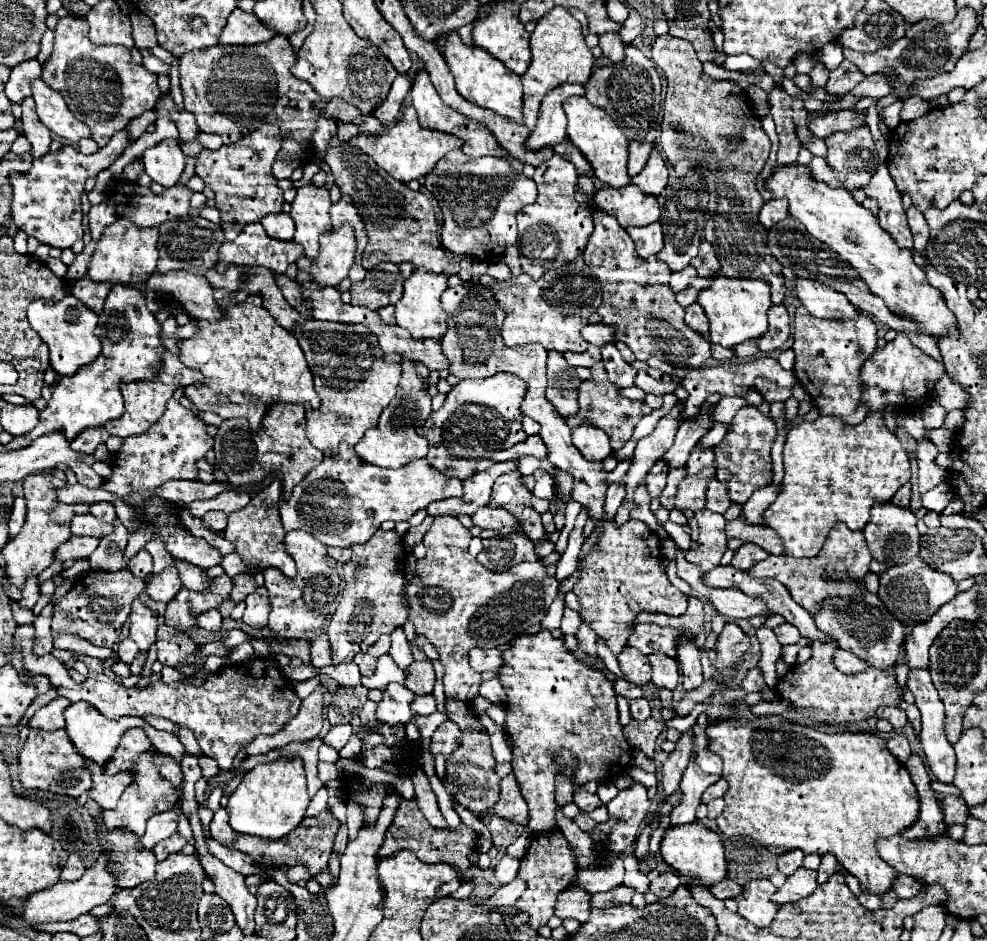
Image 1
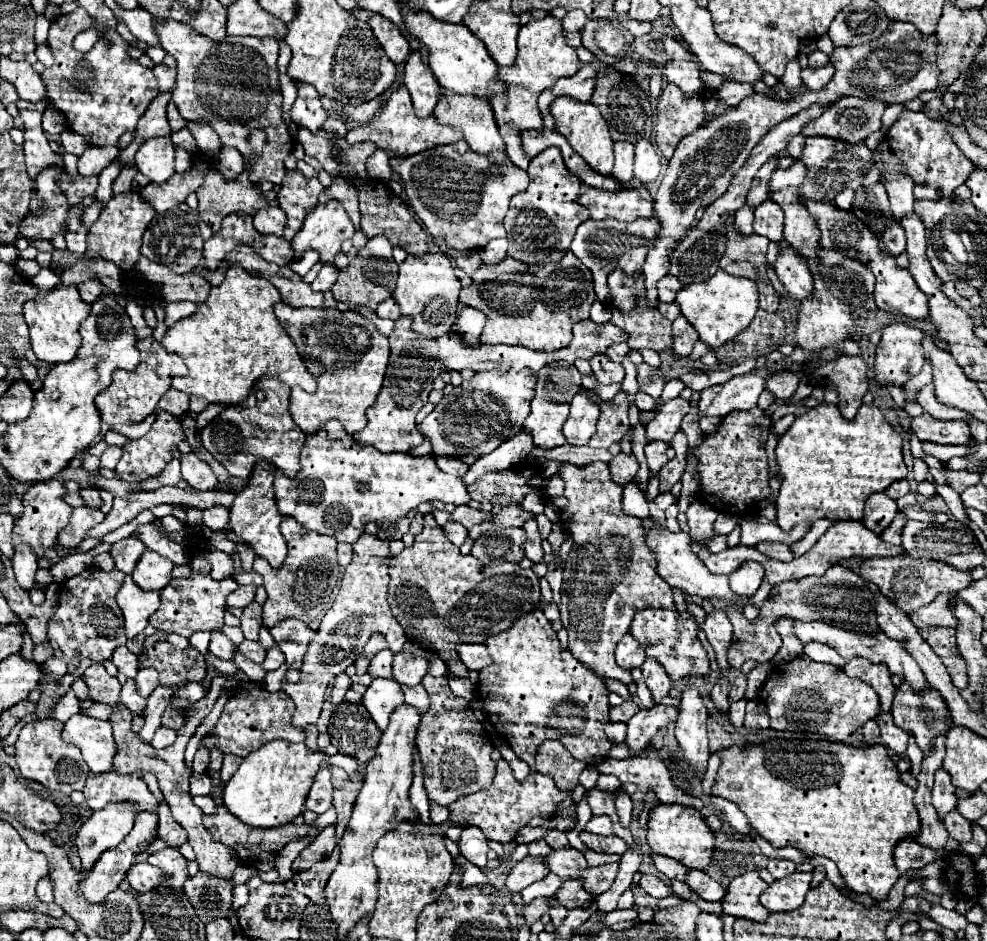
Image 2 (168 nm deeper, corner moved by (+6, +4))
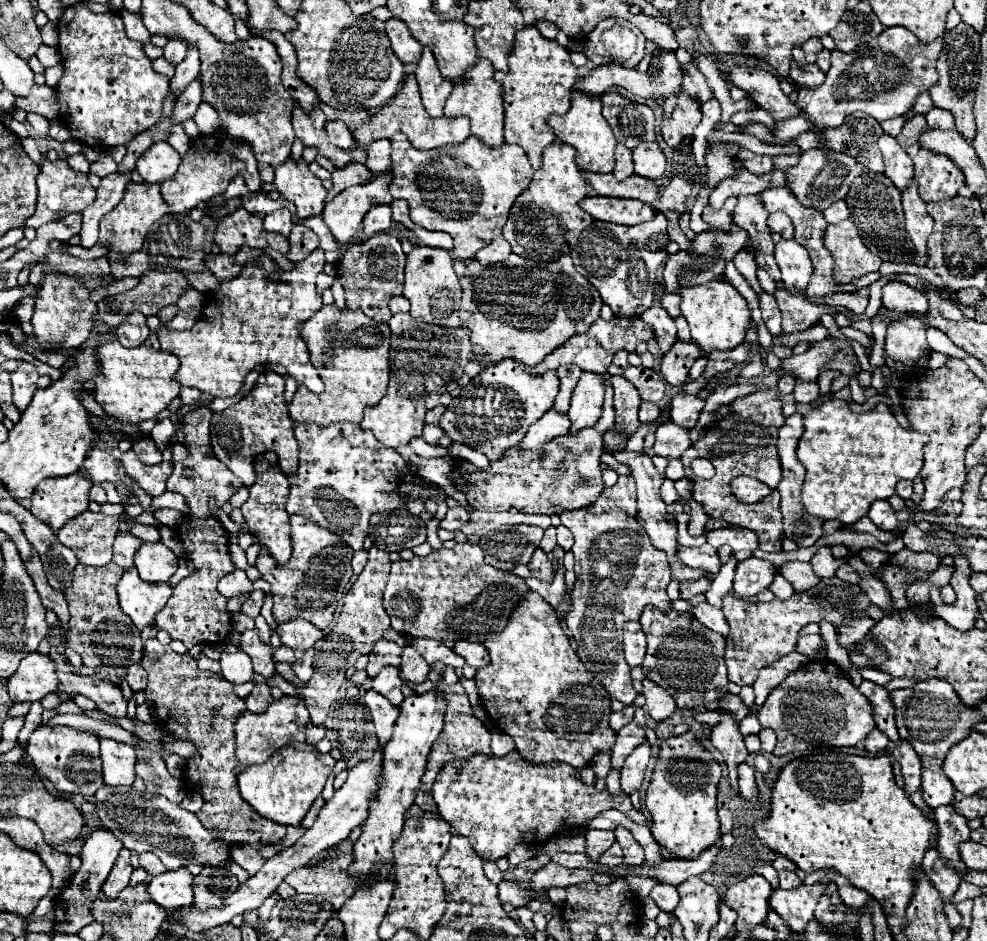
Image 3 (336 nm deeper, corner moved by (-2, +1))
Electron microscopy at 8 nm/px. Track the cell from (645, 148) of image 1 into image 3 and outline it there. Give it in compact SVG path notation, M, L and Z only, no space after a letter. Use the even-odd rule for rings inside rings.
M616 145L616 153L614 153L614 159L616 159L616 167L614 167L614 177L618 181L624 181L626 177L630 177L634 173L632 169L632 151L624 145Z

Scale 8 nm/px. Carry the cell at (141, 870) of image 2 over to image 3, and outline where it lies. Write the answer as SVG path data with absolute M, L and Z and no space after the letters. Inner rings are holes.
M186 867L152 877L148 883L148 893L152 901L156 901L168 911L176 911L180 907L194 905L192 875Z

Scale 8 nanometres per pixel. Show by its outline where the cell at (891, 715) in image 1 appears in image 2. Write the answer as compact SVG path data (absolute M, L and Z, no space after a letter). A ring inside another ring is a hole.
M882 712L880 716L876 716L876 722L880 726L880 732L882 732L880 736L882 736L884 746L892 748L894 754L904 756L906 754L906 744L908 744L908 734L894 724L892 714L890 712Z

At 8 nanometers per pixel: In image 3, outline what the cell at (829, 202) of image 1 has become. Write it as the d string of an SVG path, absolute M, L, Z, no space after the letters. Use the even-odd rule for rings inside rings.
M898 281L884 285L882 303L894 313L924 313L928 309L928 299L924 293Z

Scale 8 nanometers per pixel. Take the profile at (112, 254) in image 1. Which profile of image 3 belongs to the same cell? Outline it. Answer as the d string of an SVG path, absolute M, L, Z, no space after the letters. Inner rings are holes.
M130 181L126 185L122 201L100 219L100 243L110 245L112 251L132 255L142 247L142 241L144 241L148 229L168 213L172 213L172 211L164 201L158 183L150 185L150 183L132 183Z

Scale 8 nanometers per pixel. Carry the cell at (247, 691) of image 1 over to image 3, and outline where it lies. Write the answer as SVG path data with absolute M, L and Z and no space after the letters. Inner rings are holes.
M282 697L274 703L270 703L268 711L262 715L254 713L244 713L236 721L236 751L238 751L238 763L242 765L260 765L264 763L274 751L288 743L304 743L306 735L306 723L310 721L308 709L302 699L296 697Z

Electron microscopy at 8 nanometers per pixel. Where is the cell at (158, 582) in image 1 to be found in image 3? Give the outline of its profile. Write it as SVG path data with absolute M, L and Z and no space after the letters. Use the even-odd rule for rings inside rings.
M142 543L134 565L144 581L166 583L178 569L178 557L164 543Z

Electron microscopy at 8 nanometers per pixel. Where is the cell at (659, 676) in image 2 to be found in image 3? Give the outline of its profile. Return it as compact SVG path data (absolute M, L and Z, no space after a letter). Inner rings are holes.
M644 679L642 685L644 685L642 695L646 697L648 715L658 723L672 717L672 713L676 711L676 703L672 701L672 697L658 685L652 685L652 681L648 681L648 679Z

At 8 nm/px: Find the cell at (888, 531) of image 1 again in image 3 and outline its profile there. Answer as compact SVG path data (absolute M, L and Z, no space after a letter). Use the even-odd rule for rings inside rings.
M874 501L870 505L868 517L882 531L892 531L896 527L896 511L890 507L888 501Z

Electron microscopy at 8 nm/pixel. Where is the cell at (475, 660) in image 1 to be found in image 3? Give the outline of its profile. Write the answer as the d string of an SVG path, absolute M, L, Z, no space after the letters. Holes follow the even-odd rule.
M456 641L456 645L454 645L454 653L458 653L460 657L464 657L466 663L472 665L472 667L476 667L476 669L488 665L488 651L484 649L482 643Z

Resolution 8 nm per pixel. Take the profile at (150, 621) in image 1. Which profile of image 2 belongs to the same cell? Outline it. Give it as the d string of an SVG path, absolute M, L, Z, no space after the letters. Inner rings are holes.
M126 576L116 602L124 616L124 630L128 638L134 638L148 626L148 618L158 610L160 606L160 594L158 592L146 592L136 586L136 582Z

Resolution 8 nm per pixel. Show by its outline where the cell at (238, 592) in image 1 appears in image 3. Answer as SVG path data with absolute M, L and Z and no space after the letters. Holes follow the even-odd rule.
M252 591L250 597L242 605L242 613L248 615L248 617L252 617L252 619L256 619L260 615L260 607L262 607L264 599L266 599L266 595L262 591Z

